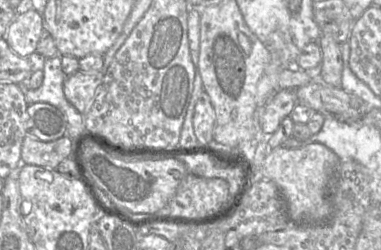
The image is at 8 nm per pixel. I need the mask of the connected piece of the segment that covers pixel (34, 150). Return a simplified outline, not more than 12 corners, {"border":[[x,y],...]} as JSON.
{"border":[[27,133],[21,160],[56,169],[70,157],[68,136],[41,141]]}

